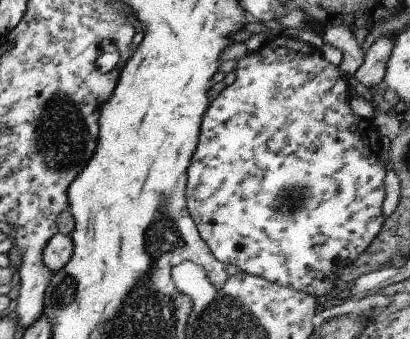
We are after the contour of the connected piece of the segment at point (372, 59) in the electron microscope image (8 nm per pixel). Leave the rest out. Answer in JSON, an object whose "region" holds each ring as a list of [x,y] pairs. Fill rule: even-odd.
{"region":[[[378,37],[364,54],[362,65],[356,69],[354,77],[360,85],[370,88],[378,85],[384,77],[386,61],[390,57],[393,39]]]}

